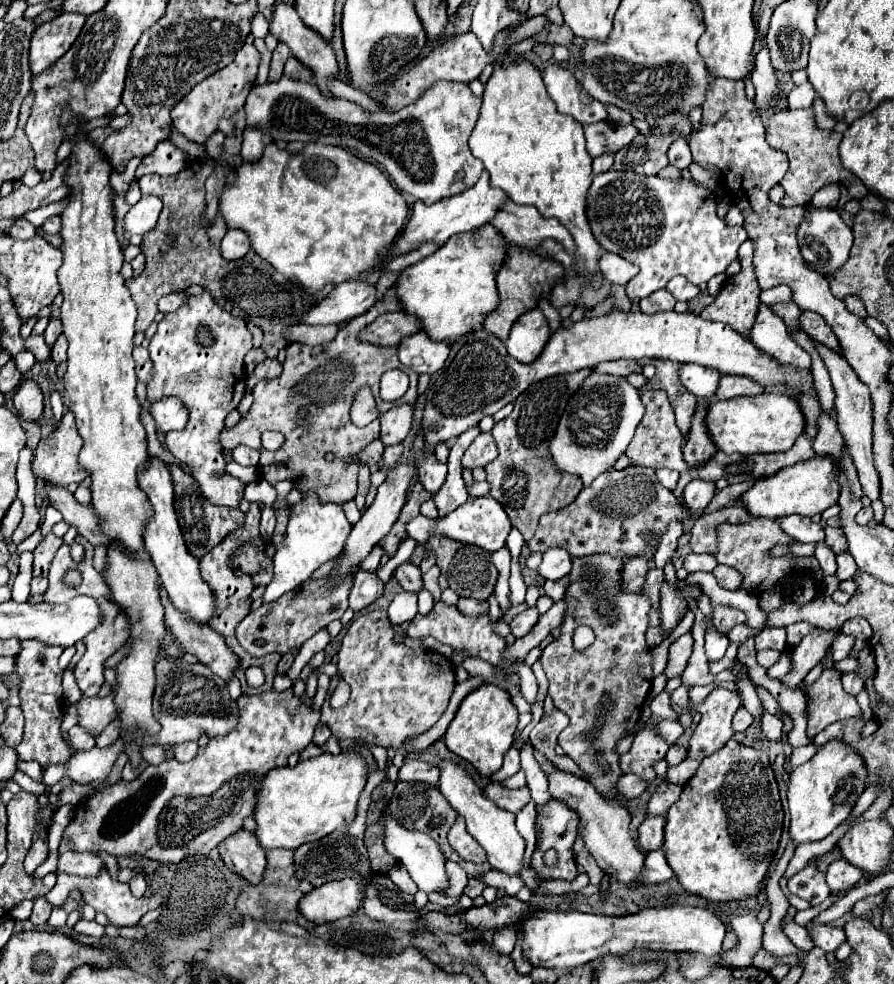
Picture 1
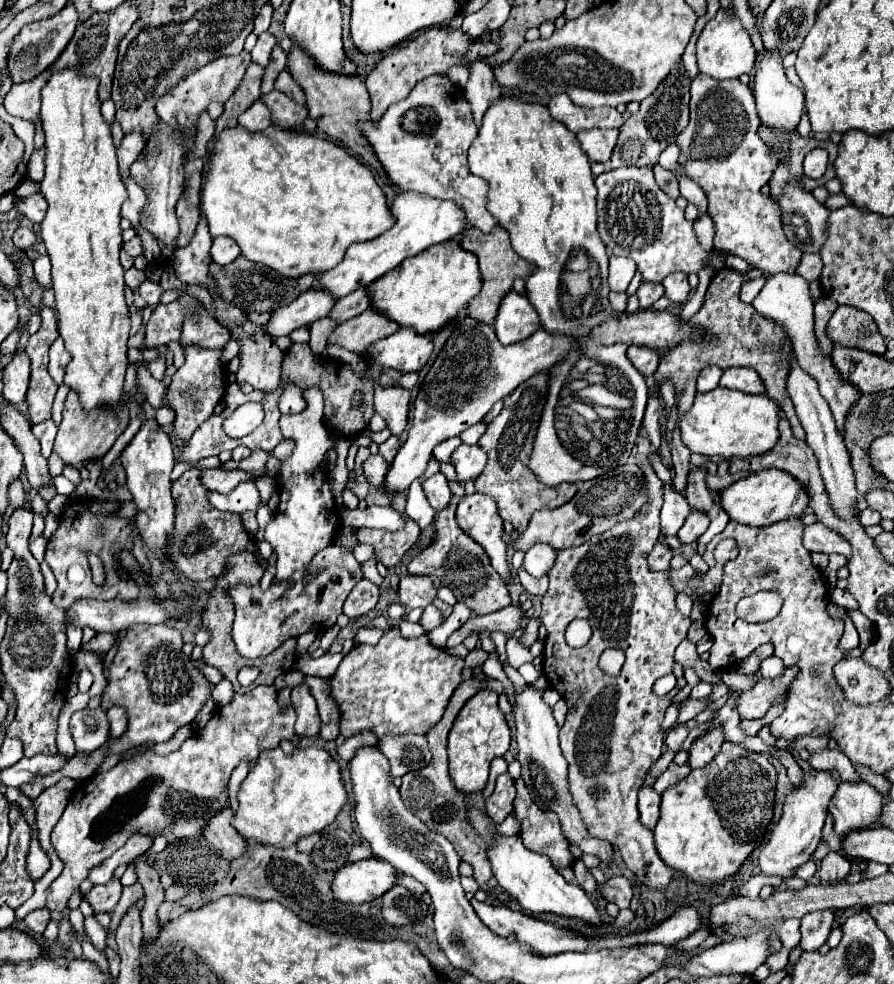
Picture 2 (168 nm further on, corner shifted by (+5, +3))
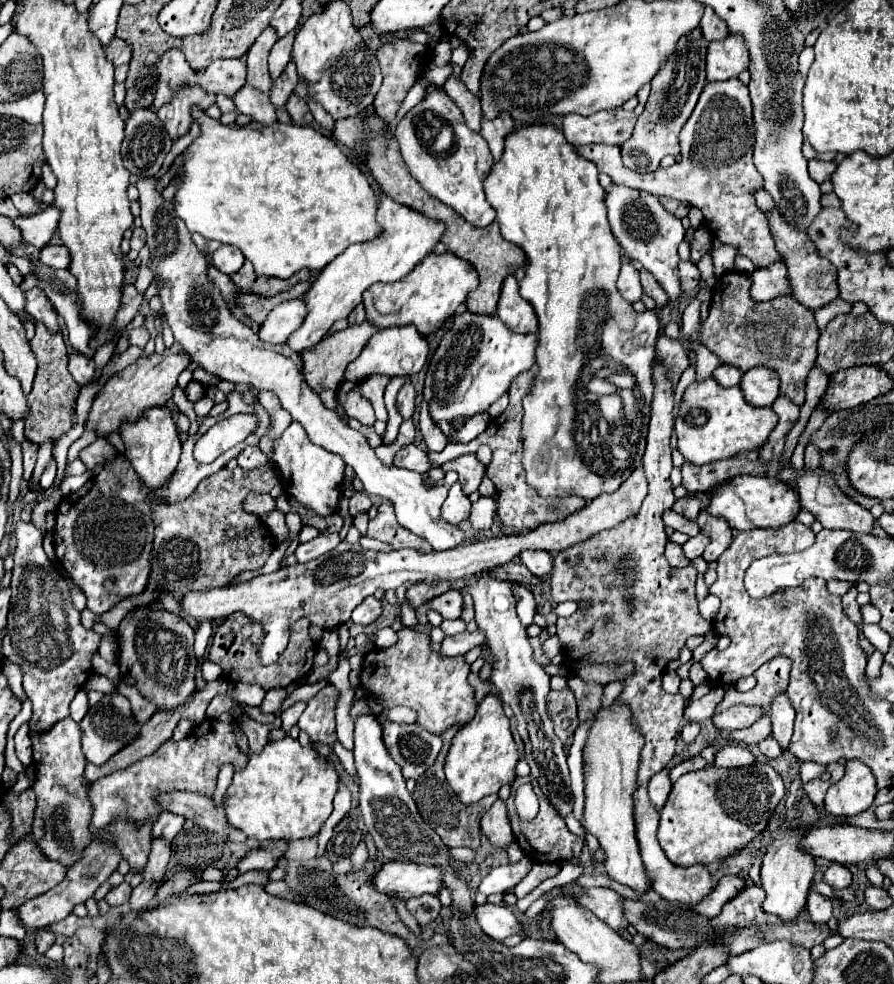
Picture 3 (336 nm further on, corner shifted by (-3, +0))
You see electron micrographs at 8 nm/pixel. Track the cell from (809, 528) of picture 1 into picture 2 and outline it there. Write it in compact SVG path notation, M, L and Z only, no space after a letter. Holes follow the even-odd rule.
M812 523L812 525L804 527L804 545L808 551L840 553L844 557L850 557L848 541L822 523Z

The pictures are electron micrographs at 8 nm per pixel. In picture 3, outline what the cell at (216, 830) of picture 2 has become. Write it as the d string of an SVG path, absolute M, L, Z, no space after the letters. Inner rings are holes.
M170 792L170 794L158 794L156 800L164 810L182 814L194 820L198 826L206 828L208 832L228 836L226 810L224 806L216 806L210 798L192 792Z

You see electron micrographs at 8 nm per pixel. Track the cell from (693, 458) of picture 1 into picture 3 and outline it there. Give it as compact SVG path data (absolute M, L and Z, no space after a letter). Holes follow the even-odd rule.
M704 508L700 510L700 516L698 516L696 522L700 526L700 532L710 538L710 544L706 546L706 550L704 550L702 556L704 556L706 562L716 562L718 556L730 546L732 528L726 524L726 520L710 516Z

